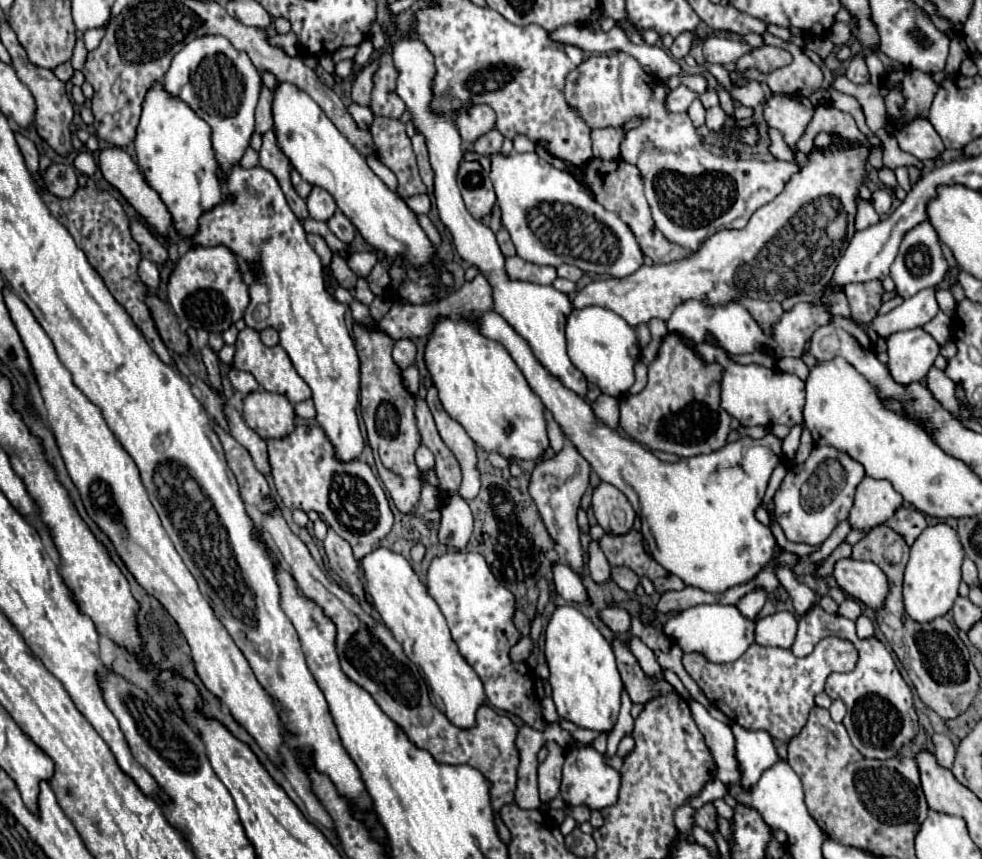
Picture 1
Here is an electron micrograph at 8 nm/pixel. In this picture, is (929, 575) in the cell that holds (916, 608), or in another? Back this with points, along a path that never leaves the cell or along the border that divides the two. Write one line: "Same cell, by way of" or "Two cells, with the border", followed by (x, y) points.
Same cell, by way of (922, 592)

